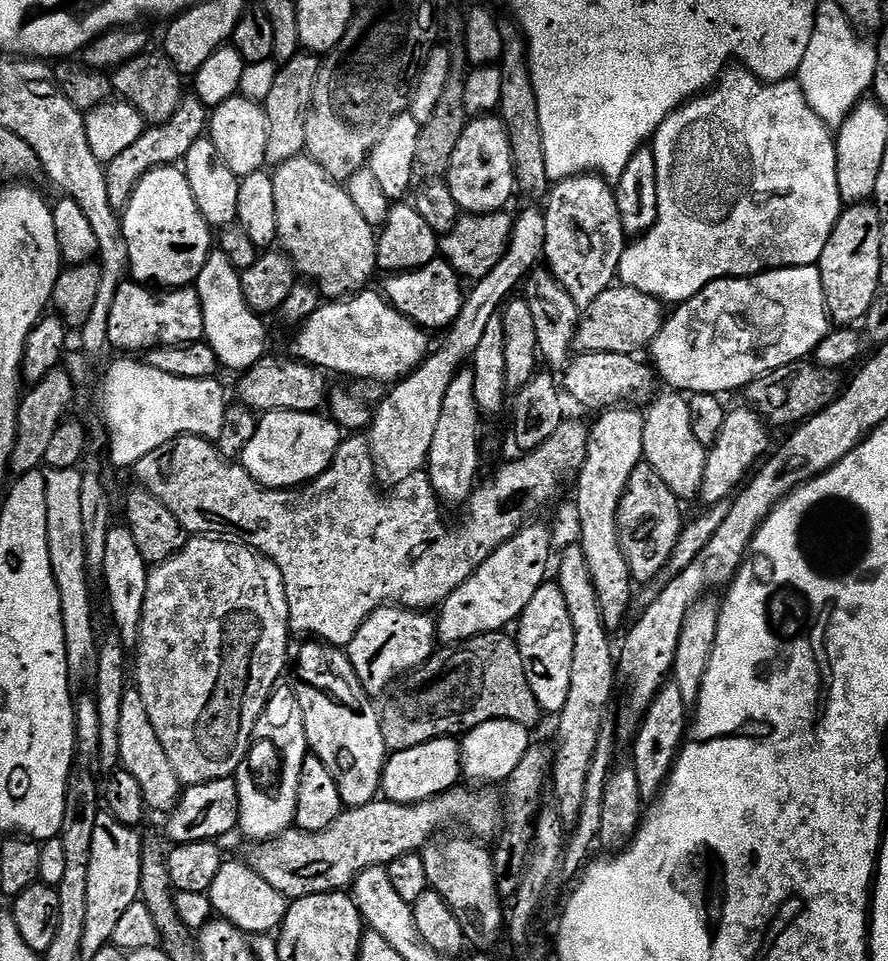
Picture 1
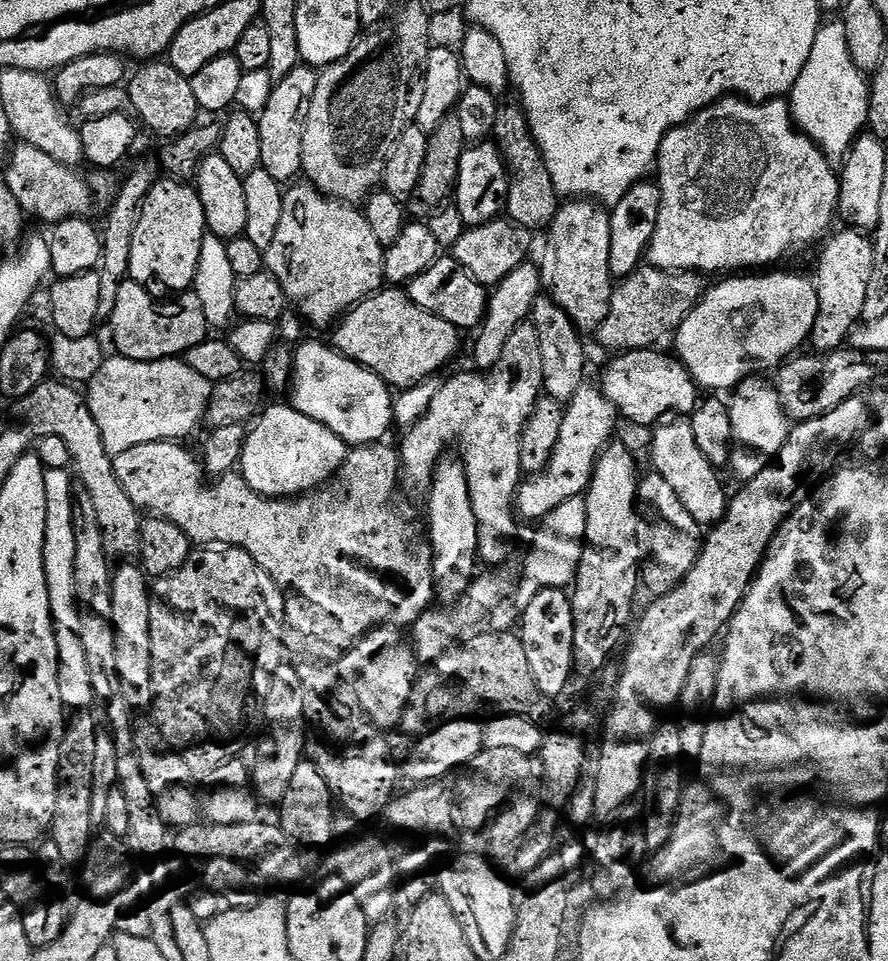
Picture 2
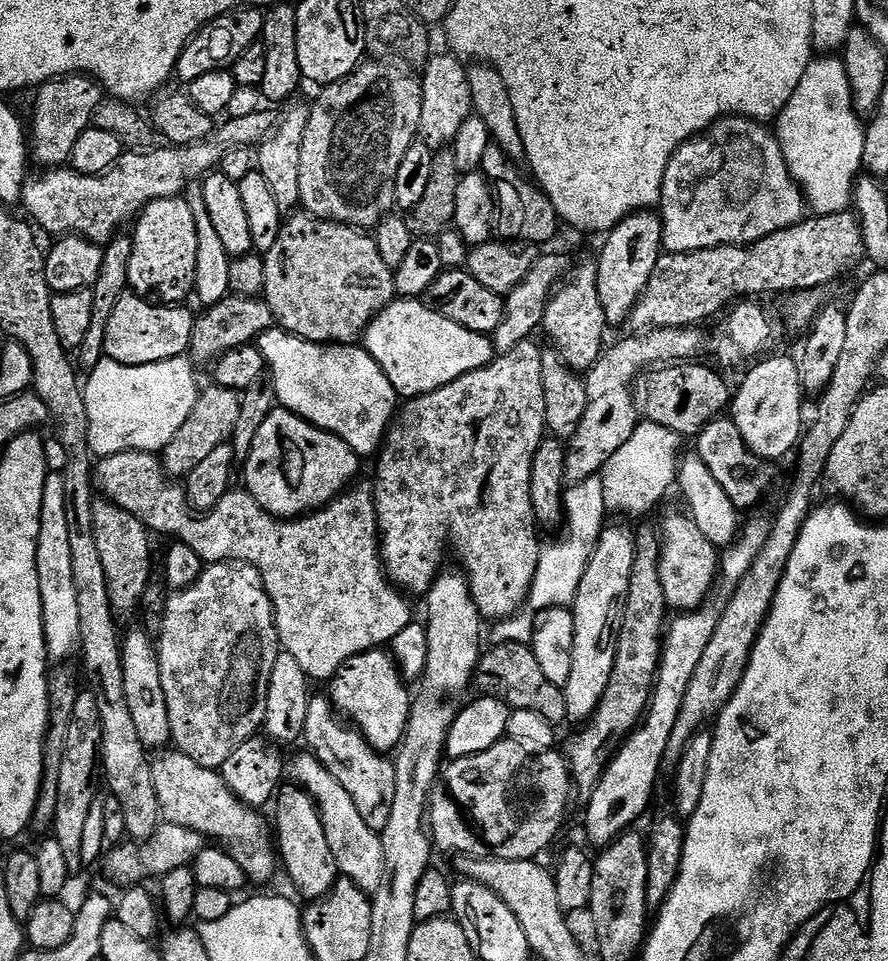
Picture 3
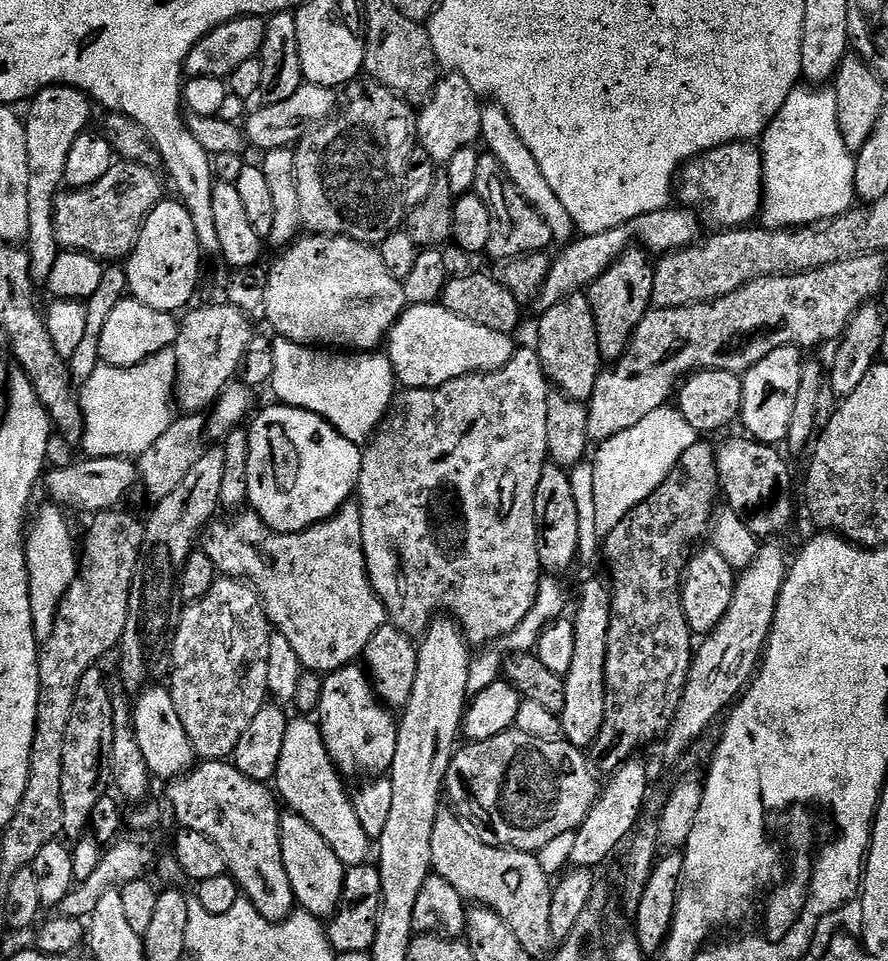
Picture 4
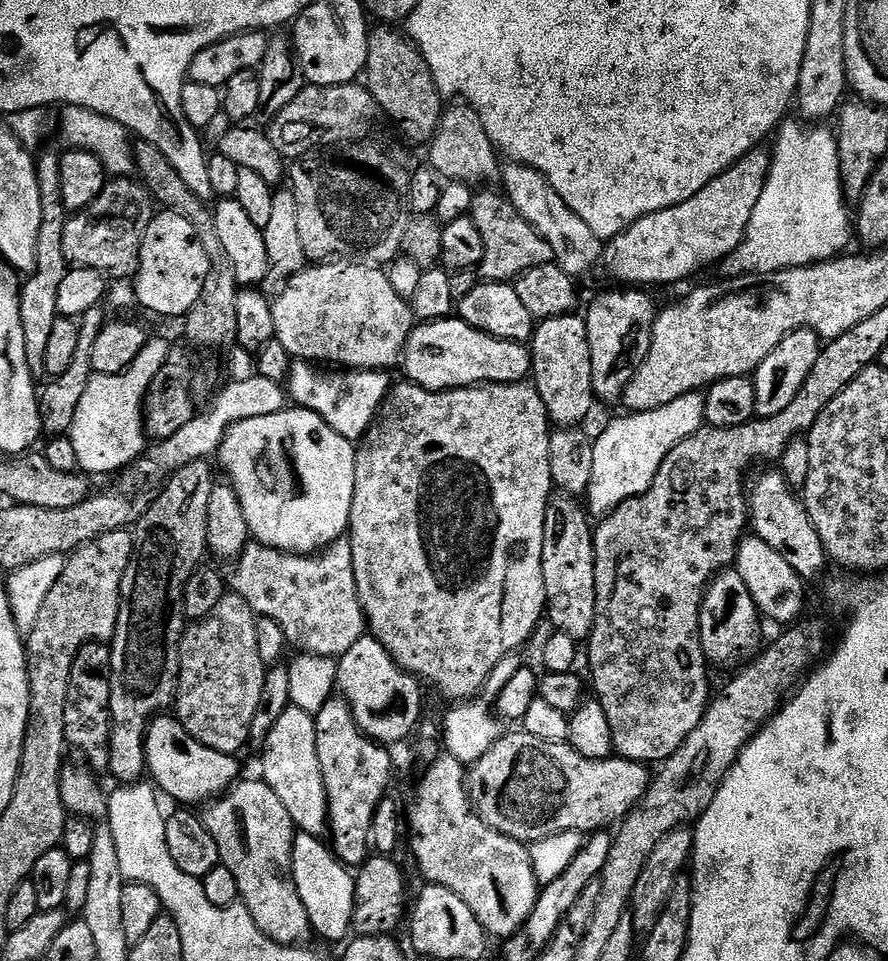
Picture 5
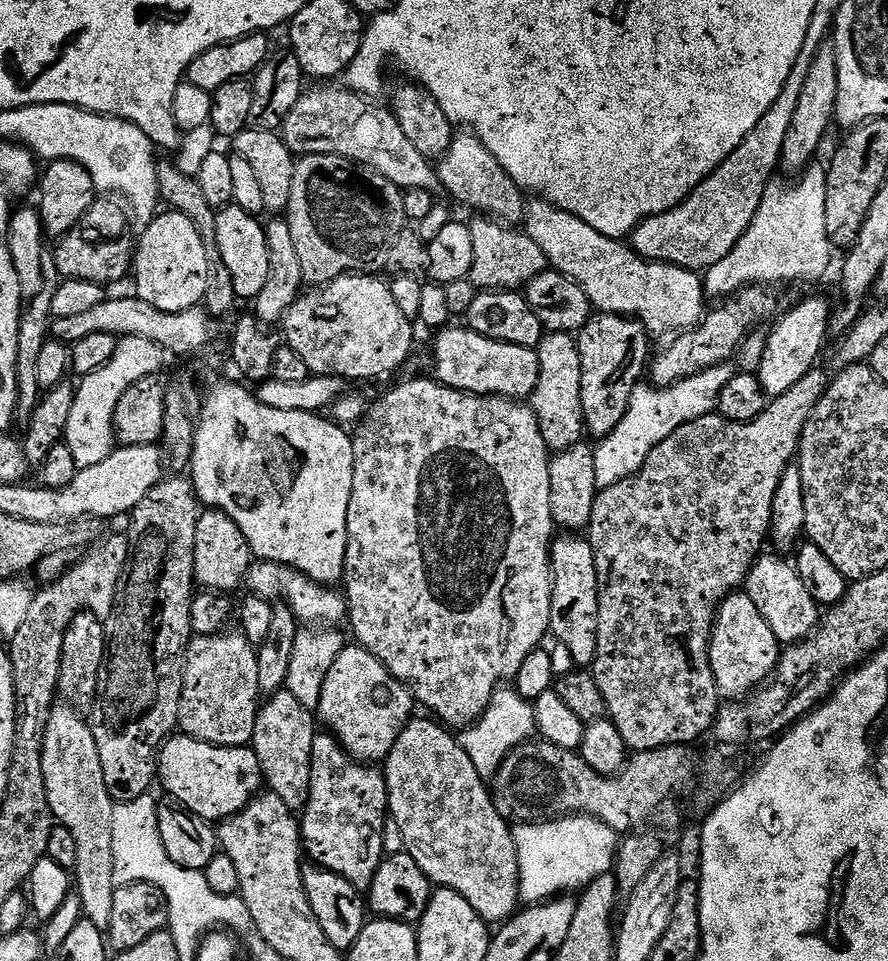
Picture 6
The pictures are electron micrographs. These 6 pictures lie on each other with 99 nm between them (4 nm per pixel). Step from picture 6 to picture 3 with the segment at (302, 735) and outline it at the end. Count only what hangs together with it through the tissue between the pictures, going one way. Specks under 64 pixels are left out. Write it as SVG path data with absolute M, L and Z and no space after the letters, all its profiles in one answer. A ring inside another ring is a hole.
M308 750L290 760L290 776L295 783L308 791L310 798L314 798L318 806L322 826L326 830L326 842L330 842L339 875L352 880L363 892L379 892L386 880L380 833L366 826L362 814L358 814L358 806L354 806L354 798L346 794L342 782L338 782L338 778L334 778L334 774L330 774L330 770L322 766L320 759Z

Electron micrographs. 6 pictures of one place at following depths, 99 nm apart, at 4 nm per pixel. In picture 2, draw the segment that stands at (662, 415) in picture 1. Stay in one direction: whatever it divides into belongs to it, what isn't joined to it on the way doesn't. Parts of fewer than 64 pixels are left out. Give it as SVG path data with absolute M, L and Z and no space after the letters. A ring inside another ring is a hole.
M676 418L671 422L661 423L652 434L651 467L662 478L666 478L666 483L674 489L674 494L682 498L682 506L686 506L690 518L694 518L701 526L719 524L728 509L730 496L729 493L724 493L724 484L720 481L721 473L698 447L691 423L687 419Z

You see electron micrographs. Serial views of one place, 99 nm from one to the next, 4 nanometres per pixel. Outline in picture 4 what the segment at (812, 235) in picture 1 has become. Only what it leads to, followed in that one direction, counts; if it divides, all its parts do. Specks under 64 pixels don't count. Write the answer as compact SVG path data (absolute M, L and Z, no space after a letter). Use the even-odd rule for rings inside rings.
M752 142L723 144L689 161L678 178L678 200L683 207L699 213L712 230L739 230L751 225L752 219L761 215L764 202L761 149Z

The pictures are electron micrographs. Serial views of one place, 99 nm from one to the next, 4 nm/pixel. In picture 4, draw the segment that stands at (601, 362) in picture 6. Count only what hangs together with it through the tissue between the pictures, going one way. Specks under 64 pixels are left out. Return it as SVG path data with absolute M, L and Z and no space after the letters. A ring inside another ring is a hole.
M625 251L623 256L619 256L612 263L610 270L606 270L606 274L602 274L602 278L598 278L586 290L598 330L601 361L615 362L628 351L632 335L636 333L638 326L644 321L644 316L653 307L652 291L656 274L653 261L650 262L648 259L650 256L647 251Z

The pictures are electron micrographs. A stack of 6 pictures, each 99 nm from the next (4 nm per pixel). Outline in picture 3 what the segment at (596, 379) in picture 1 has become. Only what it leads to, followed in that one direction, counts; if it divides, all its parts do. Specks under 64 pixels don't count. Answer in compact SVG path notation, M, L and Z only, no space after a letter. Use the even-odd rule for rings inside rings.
M672 362L645 371L634 384L637 413L645 421L674 431L681 438L698 435L729 407L730 388L728 392L727 382L714 369L696 363L700 362Z

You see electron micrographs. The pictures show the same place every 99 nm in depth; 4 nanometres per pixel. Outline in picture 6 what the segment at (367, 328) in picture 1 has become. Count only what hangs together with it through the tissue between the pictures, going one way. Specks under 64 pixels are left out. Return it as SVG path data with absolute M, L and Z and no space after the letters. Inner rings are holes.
M449 326L436 340L435 379L447 388L472 392L475 396L506 396L527 401L538 386L538 354L535 348L523 348L486 338L467 327Z

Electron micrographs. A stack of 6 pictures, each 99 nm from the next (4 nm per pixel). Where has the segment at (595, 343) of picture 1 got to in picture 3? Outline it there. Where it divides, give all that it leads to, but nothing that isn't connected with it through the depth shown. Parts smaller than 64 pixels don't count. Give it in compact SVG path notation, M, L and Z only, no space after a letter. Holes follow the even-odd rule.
M851 211L813 215L756 244L723 244L721 248L697 252L669 252L661 255L658 266L654 266L646 290L634 306L630 324L637 333L652 332L655 328L700 326L711 316L719 317L741 298L760 298L763 292L791 294L808 288L823 289L824 284L864 259L860 221Z

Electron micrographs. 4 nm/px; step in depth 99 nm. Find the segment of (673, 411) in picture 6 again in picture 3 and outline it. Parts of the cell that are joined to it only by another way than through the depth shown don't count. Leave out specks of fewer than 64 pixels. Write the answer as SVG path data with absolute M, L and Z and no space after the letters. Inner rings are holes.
M641 421L630 436L630 441L601 469L607 511L622 509L636 516L652 511L675 485L680 444L682 440L676 432L666 430L656 423Z

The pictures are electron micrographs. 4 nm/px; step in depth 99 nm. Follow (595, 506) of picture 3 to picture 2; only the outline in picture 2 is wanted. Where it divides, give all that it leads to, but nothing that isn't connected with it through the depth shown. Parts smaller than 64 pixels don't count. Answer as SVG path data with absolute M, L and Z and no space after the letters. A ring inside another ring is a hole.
M576 496L568 502L564 502L561 506L558 506L557 510L551 511L550 514L544 516L537 528L539 529L532 540L532 548L524 564L524 570L522 572L523 579L517 583L512 596L512 602L515 602L519 611L523 611L526 607L530 606L535 596L540 594L542 590L565 589L575 581L577 568L581 562L586 530L586 506L584 497Z

